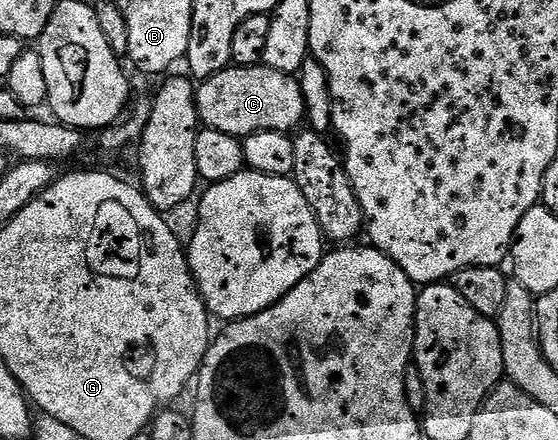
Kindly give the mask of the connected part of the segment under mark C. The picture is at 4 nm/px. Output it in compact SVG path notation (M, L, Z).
M264 64L230 65L196 87L197 110L208 129L227 132L242 140L264 130L289 134L296 131L305 118L305 94L297 80L294 75L284 74Z

